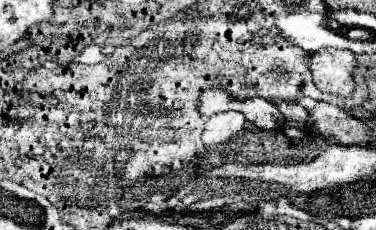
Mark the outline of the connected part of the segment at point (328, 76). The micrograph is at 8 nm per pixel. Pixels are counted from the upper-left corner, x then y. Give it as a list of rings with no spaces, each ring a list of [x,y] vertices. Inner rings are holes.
[[[327,49],[325,53],[315,53],[311,55],[311,73],[313,81],[319,91],[323,93],[333,93],[341,97],[351,97],[355,91],[355,71],[357,71],[357,59],[349,51],[337,51],[337,49]]]

